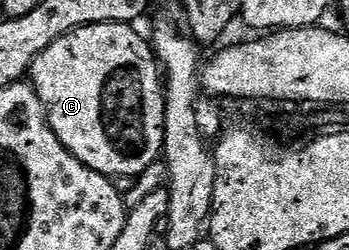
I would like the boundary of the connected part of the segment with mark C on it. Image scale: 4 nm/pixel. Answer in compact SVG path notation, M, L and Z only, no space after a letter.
M89 23L64 37L52 41L32 61L28 82L40 97L46 110L46 122L52 133L88 169L99 171L115 180L134 179L142 175L154 162L159 162L164 141L164 113L166 97L164 79L153 46L134 32L129 23Z

